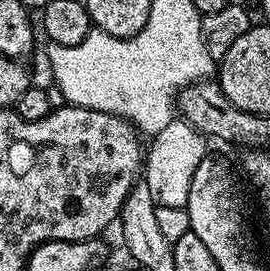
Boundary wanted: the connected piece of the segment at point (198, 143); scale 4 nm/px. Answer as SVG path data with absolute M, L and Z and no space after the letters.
M175 117L149 140L144 151L144 181L159 208L185 208L188 193L192 189L192 173L196 173L196 165L200 165L200 161L208 155L206 143L207 136L182 117Z

